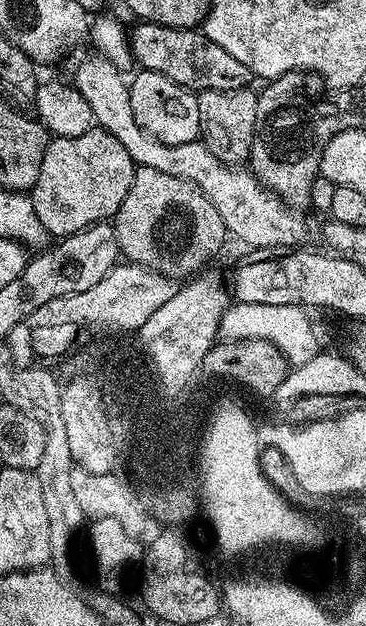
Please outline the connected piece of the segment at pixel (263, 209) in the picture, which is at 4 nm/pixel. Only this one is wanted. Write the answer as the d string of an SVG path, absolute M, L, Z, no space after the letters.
M104 57L89 59L85 68L75 78L75 86L93 110L96 124L111 133L131 157L137 167L159 169L161 173L171 173L173 177L183 177L199 189L215 205L219 217L223 217L226 232L237 239L242 239L249 249L276 249L288 247L297 249L302 246L301 238L305 235L305 227L296 223L289 215L281 212L282 204L276 195L258 182L257 176L241 165L230 165L219 161L211 149L198 141L187 145L163 145L155 137L151 137L139 125L135 125L135 117L129 104L129 84L126 76L121 76L118 64L109 62Z

